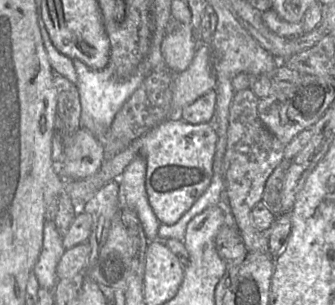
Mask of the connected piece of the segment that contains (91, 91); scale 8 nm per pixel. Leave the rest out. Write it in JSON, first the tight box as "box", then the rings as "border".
{"box":[72,55,151,138],"border":[[[147,55],[138,65],[133,75],[126,80],[117,79],[111,66],[106,66],[101,70],[94,70],[78,59],[73,59],[72,61],[77,74],[76,86],[81,103],[81,126],[97,138],[105,136],[118,111],[151,71]]]}

